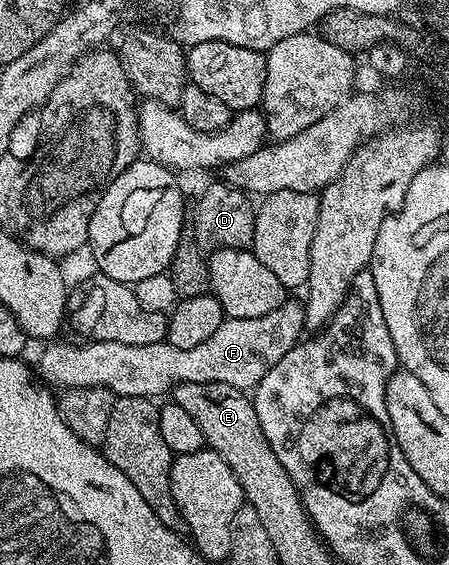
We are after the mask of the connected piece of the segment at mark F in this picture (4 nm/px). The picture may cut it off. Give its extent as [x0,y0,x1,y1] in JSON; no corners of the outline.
[41,300,305,400]

